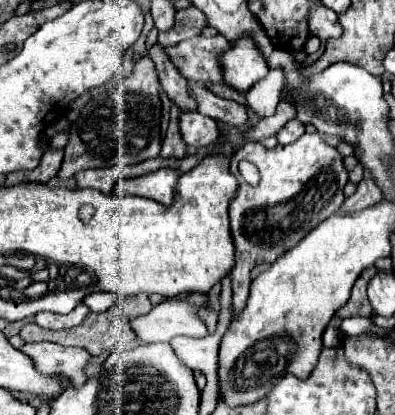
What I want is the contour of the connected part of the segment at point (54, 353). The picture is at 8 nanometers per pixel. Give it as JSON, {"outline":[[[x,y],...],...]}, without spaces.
{"outline":[[[27,343],[21,351],[35,361],[41,373],[63,373],[71,377],[74,385],[83,385],[87,379],[85,369],[93,359],[93,355],[85,349],[63,347],[57,343]]]}

